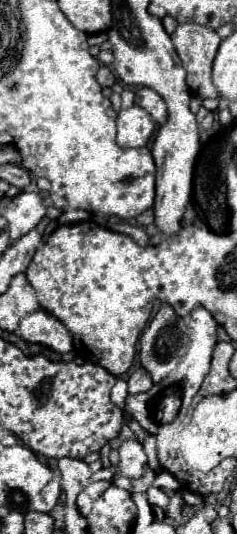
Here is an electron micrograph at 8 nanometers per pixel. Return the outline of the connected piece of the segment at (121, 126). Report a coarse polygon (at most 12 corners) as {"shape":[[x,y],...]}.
{"shape":[[133,103],[119,109],[117,143],[141,147],[155,131],[151,115]]}

